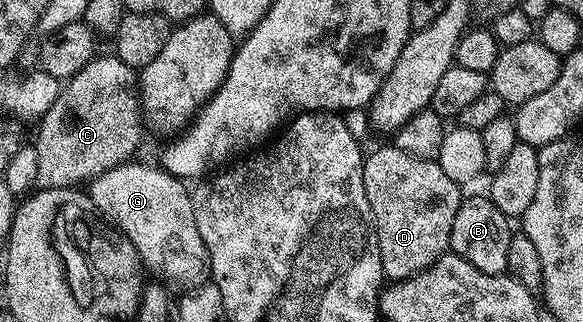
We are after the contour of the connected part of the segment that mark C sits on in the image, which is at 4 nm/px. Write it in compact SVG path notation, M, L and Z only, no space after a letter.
M98 55L74 77L64 82L63 92L54 105L40 118L35 148L39 155L37 185L42 189L67 189L88 183L101 173L124 165L141 145L145 121L141 118L143 100L139 88L138 70L132 69L115 55Z

